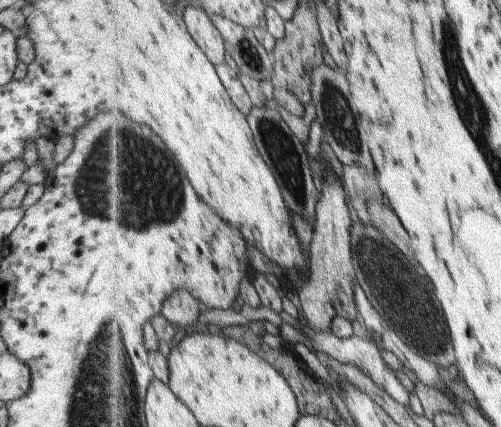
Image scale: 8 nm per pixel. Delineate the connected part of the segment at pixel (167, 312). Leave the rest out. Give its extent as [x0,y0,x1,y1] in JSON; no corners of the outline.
[163,290,203,327]

